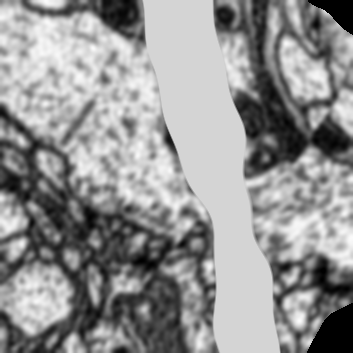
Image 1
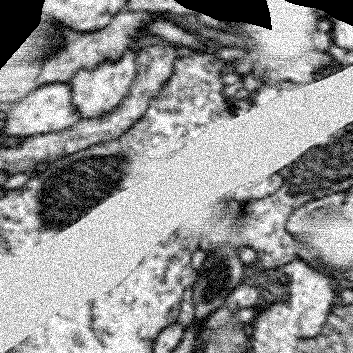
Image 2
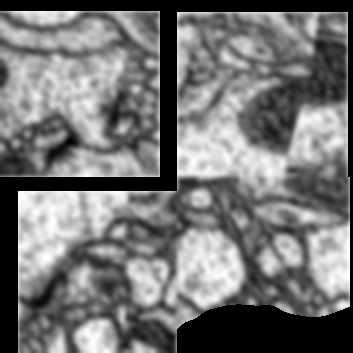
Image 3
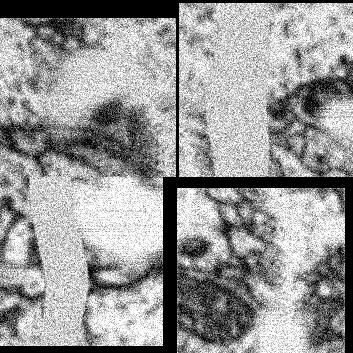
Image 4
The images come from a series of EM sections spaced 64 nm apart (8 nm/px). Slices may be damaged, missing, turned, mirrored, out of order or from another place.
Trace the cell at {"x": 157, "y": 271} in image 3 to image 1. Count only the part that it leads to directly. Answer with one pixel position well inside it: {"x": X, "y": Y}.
{"x": 1, "y": 215}

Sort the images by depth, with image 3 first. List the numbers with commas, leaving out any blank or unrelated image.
3, 2, 4, 1

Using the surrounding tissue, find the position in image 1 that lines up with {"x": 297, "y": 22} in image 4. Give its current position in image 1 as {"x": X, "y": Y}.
{"x": 91, "y": 82}

